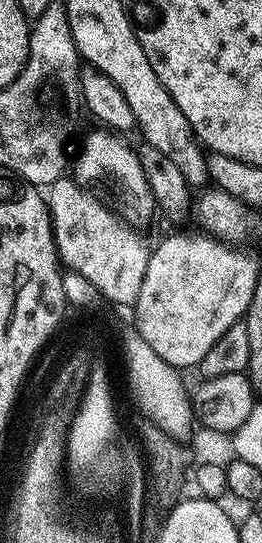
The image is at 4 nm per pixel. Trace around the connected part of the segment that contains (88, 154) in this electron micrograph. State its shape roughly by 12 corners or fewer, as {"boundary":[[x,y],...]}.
{"boundary":[[97,129],[82,143],[72,175],[107,179],[122,217],[146,219],[154,195],[137,150]]}

